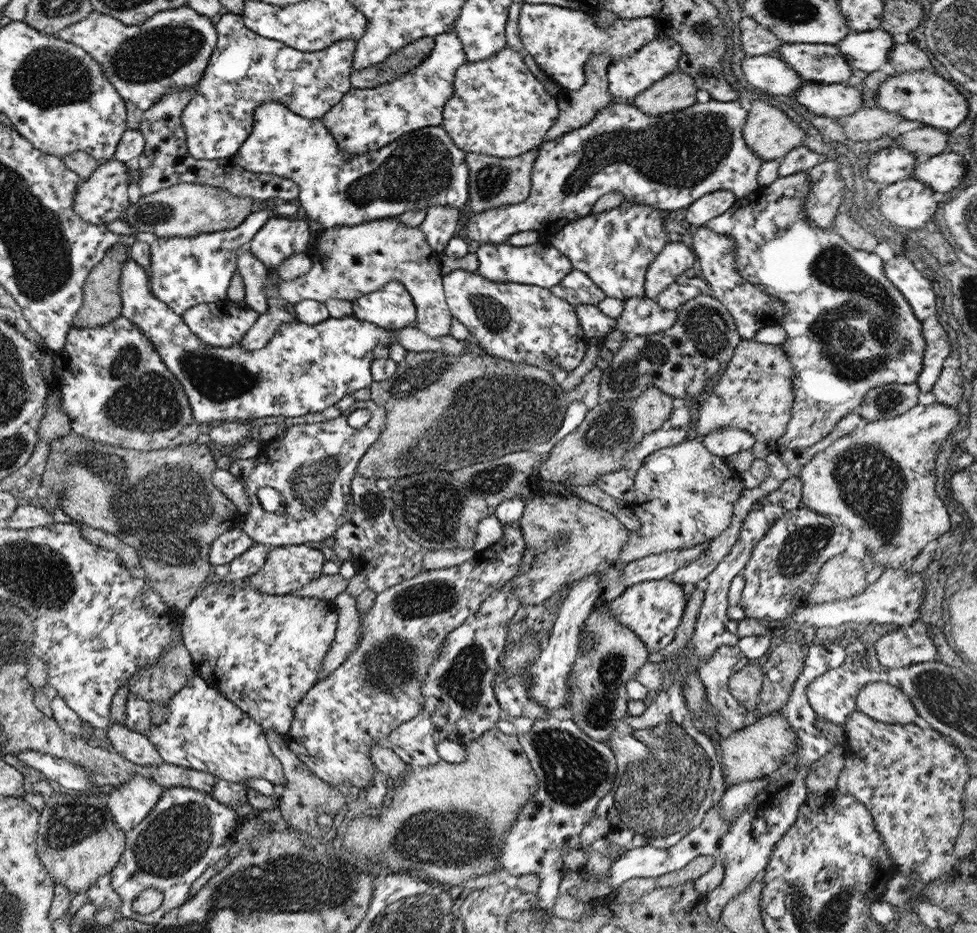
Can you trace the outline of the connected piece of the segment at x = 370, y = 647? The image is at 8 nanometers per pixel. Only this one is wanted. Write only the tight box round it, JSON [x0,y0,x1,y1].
[284,521,527,792]

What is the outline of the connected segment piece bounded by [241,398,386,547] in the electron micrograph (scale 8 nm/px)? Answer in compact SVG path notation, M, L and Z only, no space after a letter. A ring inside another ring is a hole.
M371 398L365 401L355 401L355 404L338 418L317 423L295 424L287 428L282 437L262 443L259 452L253 457L252 473L242 479L246 496L250 498L250 511L244 514L241 527L250 538L257 543L272 547L299 545L304 542L329 542L340 526L352 519L354 500L352 498L352 478L357 474L357 466L364 453L380 437L385 428L386 412ZM358 408L371 410L371 418L361 428L352 428L348 422L348 414ZM271 486L278 490L281 496L281 509L275 512L266 511L258 500L258 488Z

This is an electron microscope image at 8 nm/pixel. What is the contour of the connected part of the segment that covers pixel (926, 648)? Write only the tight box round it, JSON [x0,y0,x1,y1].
[872,618,936,668]

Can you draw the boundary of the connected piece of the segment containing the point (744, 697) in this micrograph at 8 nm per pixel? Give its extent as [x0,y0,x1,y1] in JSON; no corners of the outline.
[728,662,763,710]

